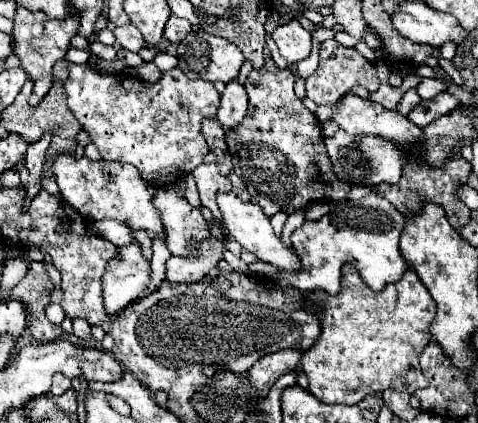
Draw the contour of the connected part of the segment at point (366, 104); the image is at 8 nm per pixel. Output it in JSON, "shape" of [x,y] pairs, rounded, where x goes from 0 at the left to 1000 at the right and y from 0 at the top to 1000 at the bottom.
{"shape":[[[732,215],[703,248],[665,253],[661,281],[669,286],[669,296],[678,296],[682,286],[699,286],[699,291],[707,291],[711,305],[720,305],[732,319],[795,319],[803,329],[820,329],[833,343],[858,343],[870,329],[879,329],[879,319],[883,319],[879,300],[858,291],[833,258],[808,258],[795,243],[774,239],[774,234],[757,234]]]}

